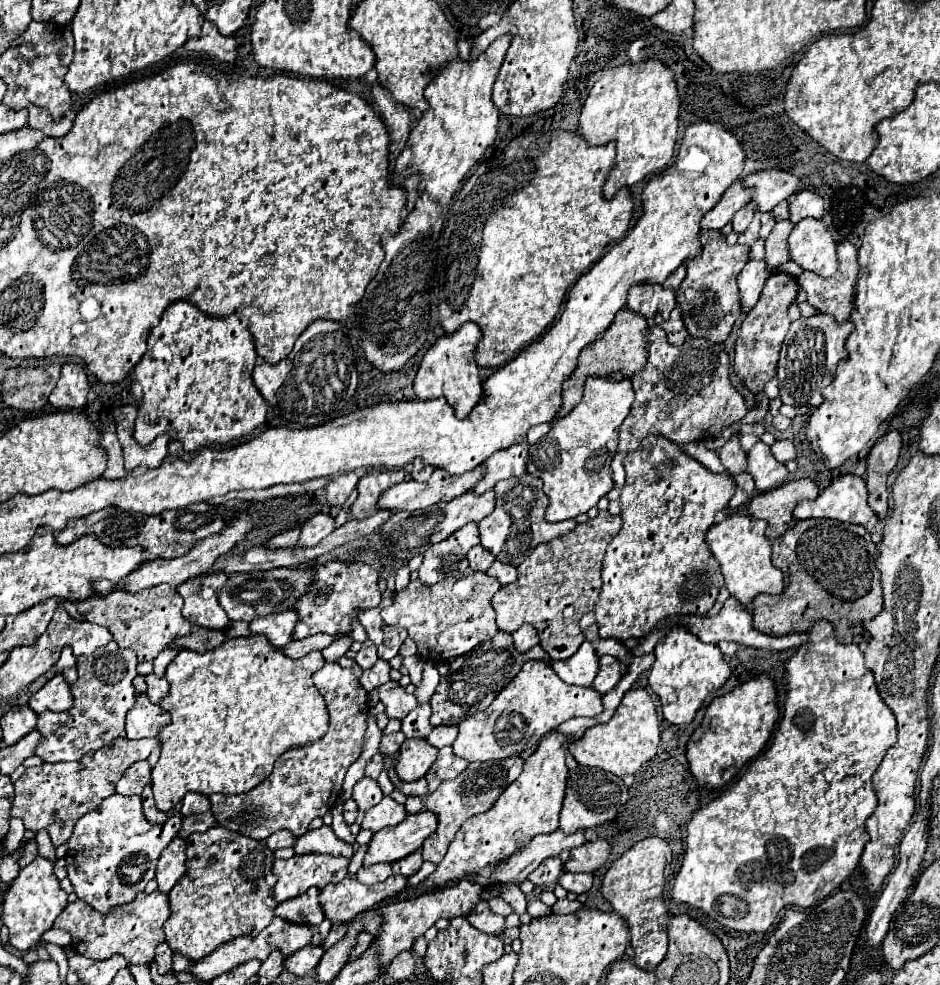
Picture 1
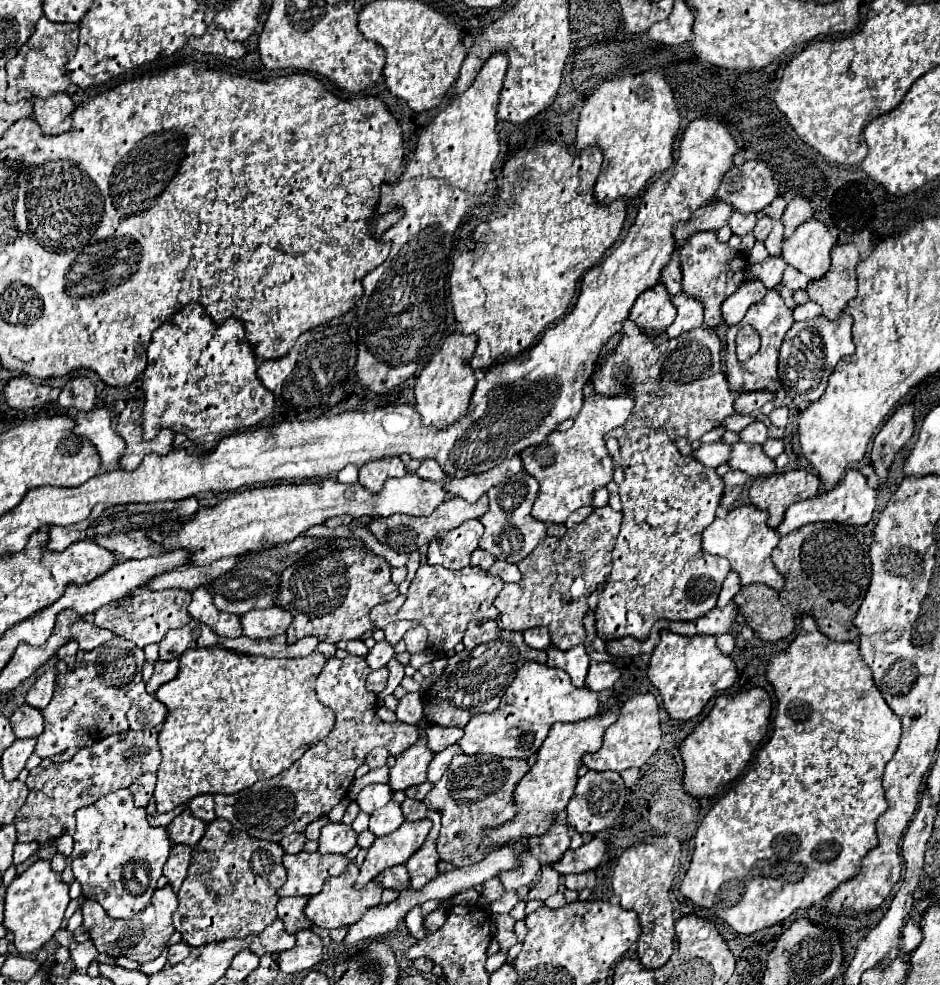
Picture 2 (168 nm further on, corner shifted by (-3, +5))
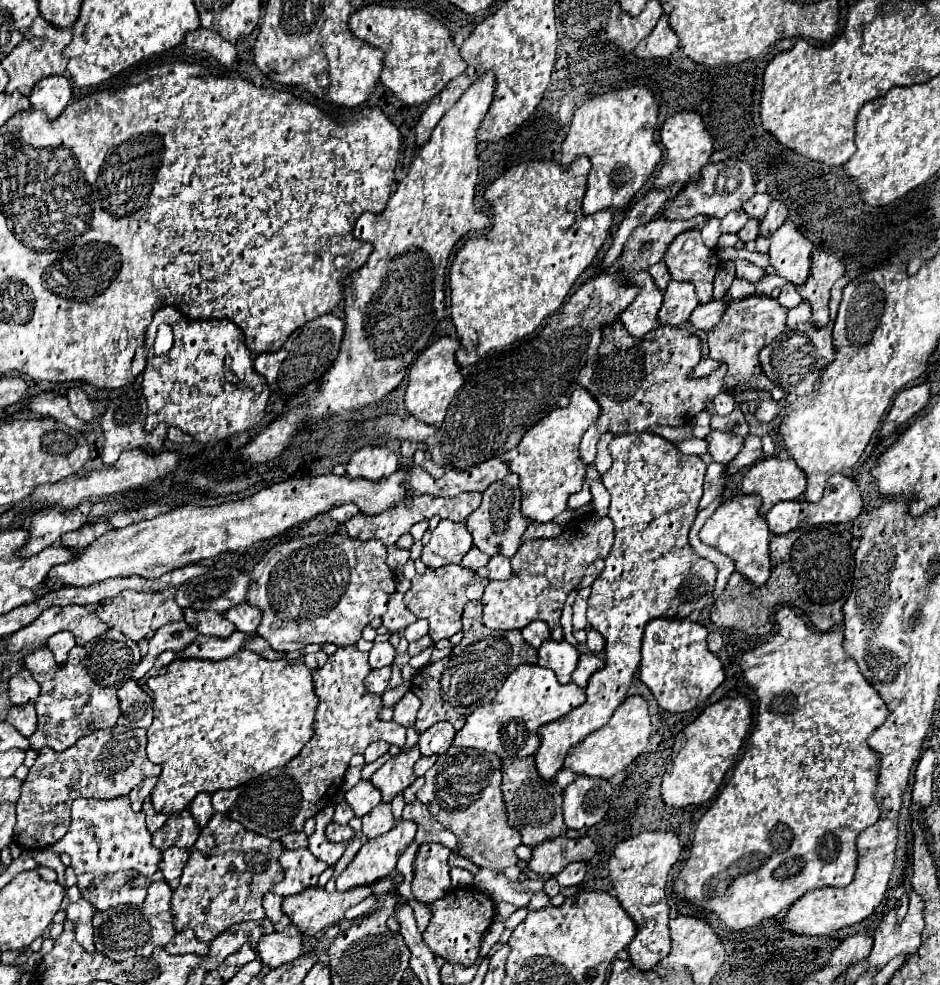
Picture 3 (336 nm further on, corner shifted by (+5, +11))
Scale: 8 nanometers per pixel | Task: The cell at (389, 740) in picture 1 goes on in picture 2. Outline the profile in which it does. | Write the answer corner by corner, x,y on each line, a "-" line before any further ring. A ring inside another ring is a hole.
348,655
346,659
328,659
316,679
316,695
318,701
330,707
336,715
336,725
330,735
310,747
290,769
282,771
282,775
256,781
252,787
234,795
214,795
216,817
230,821
236,829
246,831
256,839
280,843
280,839
290,833
304,833
308,823
328,815
328,811
346,797
356,769
374,747
382,745
390,755
398,757
416,743
416,725
384,723
376,715
376,695
366,691
366,677
370,671
366,657

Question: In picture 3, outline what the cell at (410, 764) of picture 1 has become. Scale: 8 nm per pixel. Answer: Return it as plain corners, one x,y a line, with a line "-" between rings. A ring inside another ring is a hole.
414,745
410,751
406,753
398,753
396,757
388,759
374,775
372,775
372,783
374,787
378,787
382,791
382,801
390,803
392,797
396,793
402,793
414,779
414,763
418,761
420,757
420,751
418,747

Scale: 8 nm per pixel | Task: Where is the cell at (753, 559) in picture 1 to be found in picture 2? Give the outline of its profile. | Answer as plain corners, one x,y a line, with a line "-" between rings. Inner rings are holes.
740,505
732,509
724,519
716,519
712,525
706,527
702,535
702,549
706,553
726,557
732,565
734,571
740,573
742,585
752,585
752,583
764,583
776,591
784,587
784,577
776,571
772,563
772,549
778,545
778,531
770,529
768,523
768,513
764,509
758,509
754,505

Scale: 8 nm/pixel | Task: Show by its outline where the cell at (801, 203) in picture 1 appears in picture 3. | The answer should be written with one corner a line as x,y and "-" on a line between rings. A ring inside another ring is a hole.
772,201
760,223
760,235
770,237
786,219
788,219
788,207
784,205
784,201

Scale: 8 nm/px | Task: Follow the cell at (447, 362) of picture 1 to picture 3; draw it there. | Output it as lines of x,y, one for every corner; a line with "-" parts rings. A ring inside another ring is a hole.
448,335
440,337
436,343
432,343
428,349
422,351
422,355
416,359
416,363
412,365
412,369
408,373
408,387
406,387
406,397
404,397
406,411
422,423
440,427
450,401
454,399
456,391
464,383
464,379
460,375
460,365
454,355
458,345
460,345
460,339
452,339

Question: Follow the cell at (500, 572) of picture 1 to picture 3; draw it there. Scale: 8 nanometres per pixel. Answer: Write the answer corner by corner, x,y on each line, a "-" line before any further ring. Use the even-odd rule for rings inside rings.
492,557
488,561
486,567
482,567
480,571
476,571
480,577
486,577
486,579
508,579
512,575
512,569
510,569
510,559
506,557

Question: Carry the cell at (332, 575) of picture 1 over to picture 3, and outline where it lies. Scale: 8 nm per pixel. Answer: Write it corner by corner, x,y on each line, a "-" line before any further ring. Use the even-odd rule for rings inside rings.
324,533
284,541
262,557
252,569
250,579
248,603
264,613
258,635
276,651
300,651
308,643
334,643
338,647
354,645
362,637
362,629
374,617
382,617
388,597
396,591
396,581
386,565
386,545
378,539
360,541
344,533

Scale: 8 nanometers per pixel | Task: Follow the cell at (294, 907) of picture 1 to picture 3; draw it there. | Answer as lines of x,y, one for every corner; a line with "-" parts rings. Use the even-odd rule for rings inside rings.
266,893
264,901
262,901
262,907
266,909
266,917
274,923
276,931
282,931
290,923
290,919
282,913
282,897
280,895

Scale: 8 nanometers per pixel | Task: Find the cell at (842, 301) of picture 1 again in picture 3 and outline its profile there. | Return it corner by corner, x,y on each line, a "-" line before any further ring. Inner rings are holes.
818,251
812,253
812,269
806,283
798,285
796,291
802,295
802,299
812,303
812,323
816,327
826,327
830,321
828,317
828,299
832,285
844,277
846,267
844,261
838,259
834,253

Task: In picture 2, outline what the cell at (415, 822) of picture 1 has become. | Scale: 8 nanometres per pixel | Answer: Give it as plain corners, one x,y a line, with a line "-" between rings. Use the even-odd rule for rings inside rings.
430,819
406,821
394,833
378,837
372,843
372,847
368,849
364,863
360,865
356,889
364,887
372,879
376,879
376,875
380,871
394,867
394,865
404,865
422,847
430,829
432,829

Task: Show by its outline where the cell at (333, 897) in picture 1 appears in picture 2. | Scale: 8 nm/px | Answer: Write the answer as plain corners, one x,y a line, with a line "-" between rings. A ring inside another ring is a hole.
350,865
344,875
340,877
332,877
326,879
322,891
314,897
310,897
308,905
304,907
304,915
318,927
322,929
338,929
338,927
350,927
352,923
356,923
360,919
360,915
364,915
364,911
368,911
368,907
376,907
380,903
380,895
382,889
378,887
376,881
368,883
362,889
354,889
354,881
358,877
358,869
354,869
354,865

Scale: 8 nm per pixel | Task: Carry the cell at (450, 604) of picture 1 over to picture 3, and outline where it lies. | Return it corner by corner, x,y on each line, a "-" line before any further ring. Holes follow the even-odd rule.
444,565
438,569
426,569
424,575
416,575
412,579
412,587
404,593
404,605
416,615
430,623
430,637
432,641
448,639
460,631
460,615
466,603
480,601
484,595
484,587
488,579
478,577
472,569
462,565

